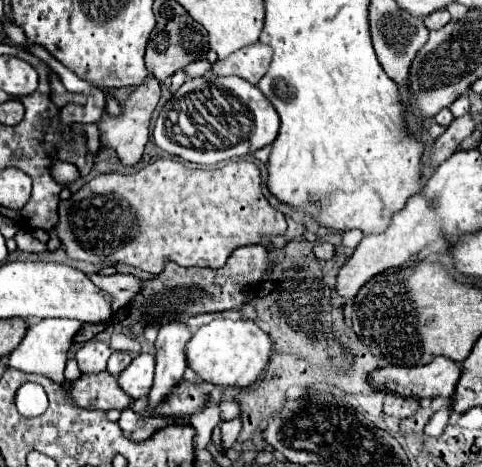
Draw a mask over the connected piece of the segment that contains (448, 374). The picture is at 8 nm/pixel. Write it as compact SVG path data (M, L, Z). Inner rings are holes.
M437 356L437 360L425 366L385 366L371 374L371 382L375 386L419 400L453 396L459 378L461 364L455 360L445 360L445 356Z

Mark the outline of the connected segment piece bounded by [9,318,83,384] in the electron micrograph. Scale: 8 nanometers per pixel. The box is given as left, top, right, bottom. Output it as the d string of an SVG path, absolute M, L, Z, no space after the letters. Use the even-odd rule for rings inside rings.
M46 318L38 324L31 324L27 336L23 338L23 342L19 344L19 348L15 348L9 356L9 366L23 370L23 372L35 372L35 374L43 374L51 380L55 380L57 384L63 384L63 370L67 364L67 352L73 344L75 334L81 330L83 322L77 320Z

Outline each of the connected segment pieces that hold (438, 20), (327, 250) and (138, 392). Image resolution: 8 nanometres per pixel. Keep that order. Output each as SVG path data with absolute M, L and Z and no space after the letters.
M437 10L437 12L433 12L433 14L429 14L429 16L423 18L423 22L425 22L425 26L427 26L429 30L439 30L439 28L443 28L449 20L451 20L451 18L449 18L449 12L447 12L447 10Z
M329 242L315 244L315 248L313 248L313 254L315 254L319 260L331 260L331 258L335 256L335 248L333 248Z
M139 354L117 376L117 382L133 400L137 400L139 396L149 394L153 386L153 370L155 370L155 358L151 354Z

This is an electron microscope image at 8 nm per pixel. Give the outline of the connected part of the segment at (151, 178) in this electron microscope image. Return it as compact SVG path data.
M159 158L159 160L151 162L151 164L147 164L145 168L141 168L139 172L135 172L135 174L99 174L93 180L89 180L87 184L83 184L73 196L69 196L67 200L61 200L59 202L59 222L51 230L51 234L59 238L59 242L63 244L63 248L67 252L67 256L73 258L73 260L83 260L83 262L93 262L93 264L105 264L105 266L107 264L109 266L115 266L115 264L131 264L131 266L137 266L137 268L141 268L145 272L157 274L157 272L161 272L165 260L173 260L179 266L221 268L225 264L225 260L229 258L229 254L235 248L247 246L247 244L259 244L263 238L269 238L269 242L271 242L273 236L285 234L285 230L287 230L285 216L275 206L271 206L269 200L263 196L263 190L261 190L261 172L259 172L259 168L253 162L241 160L241 162L225 164L223 168L201 170L201 168L187 168L181 162L171 160L171 158Z

